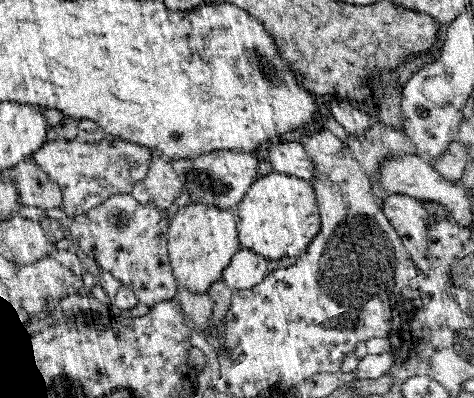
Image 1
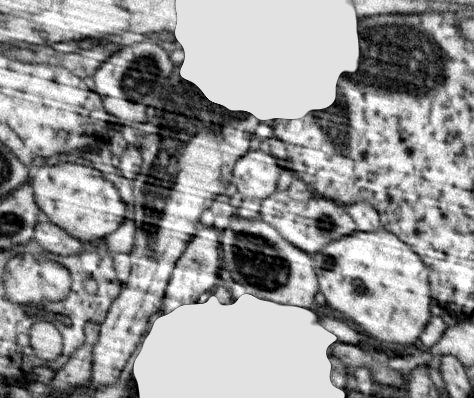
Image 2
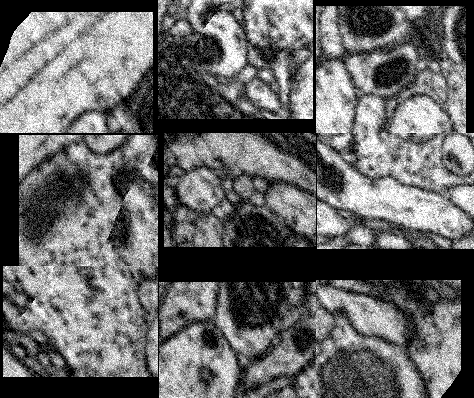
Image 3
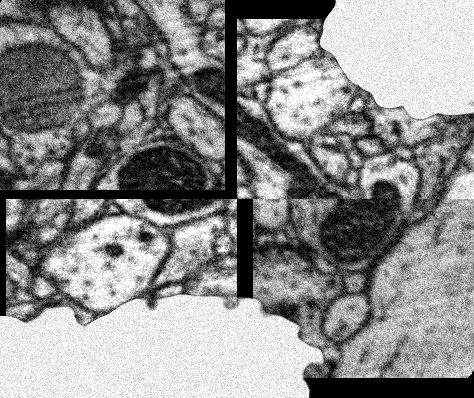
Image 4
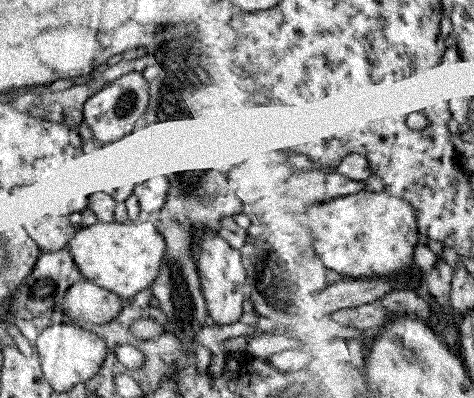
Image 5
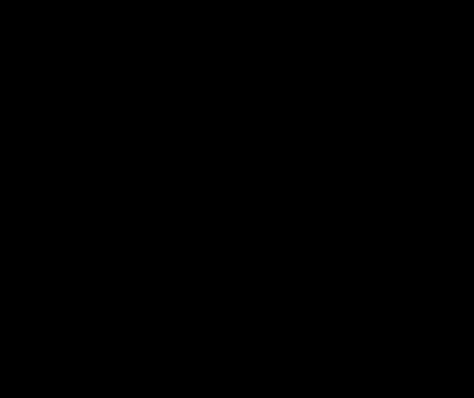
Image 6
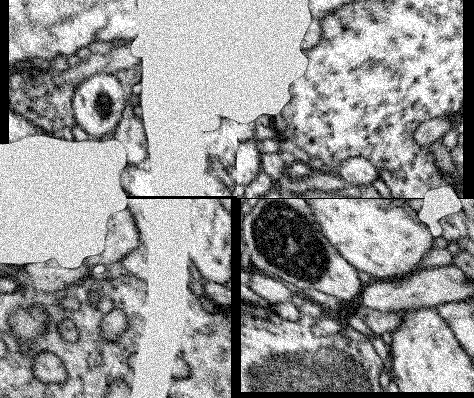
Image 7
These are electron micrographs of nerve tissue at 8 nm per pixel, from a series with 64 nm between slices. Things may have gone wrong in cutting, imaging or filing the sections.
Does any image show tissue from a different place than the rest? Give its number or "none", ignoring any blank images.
1

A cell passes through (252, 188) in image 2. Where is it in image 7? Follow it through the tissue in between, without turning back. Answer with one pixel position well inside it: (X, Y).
(243, 163)

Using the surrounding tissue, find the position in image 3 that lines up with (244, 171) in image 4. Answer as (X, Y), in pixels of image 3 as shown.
(274, 176)

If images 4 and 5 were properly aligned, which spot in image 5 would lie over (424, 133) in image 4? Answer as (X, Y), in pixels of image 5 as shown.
(52, 124)

